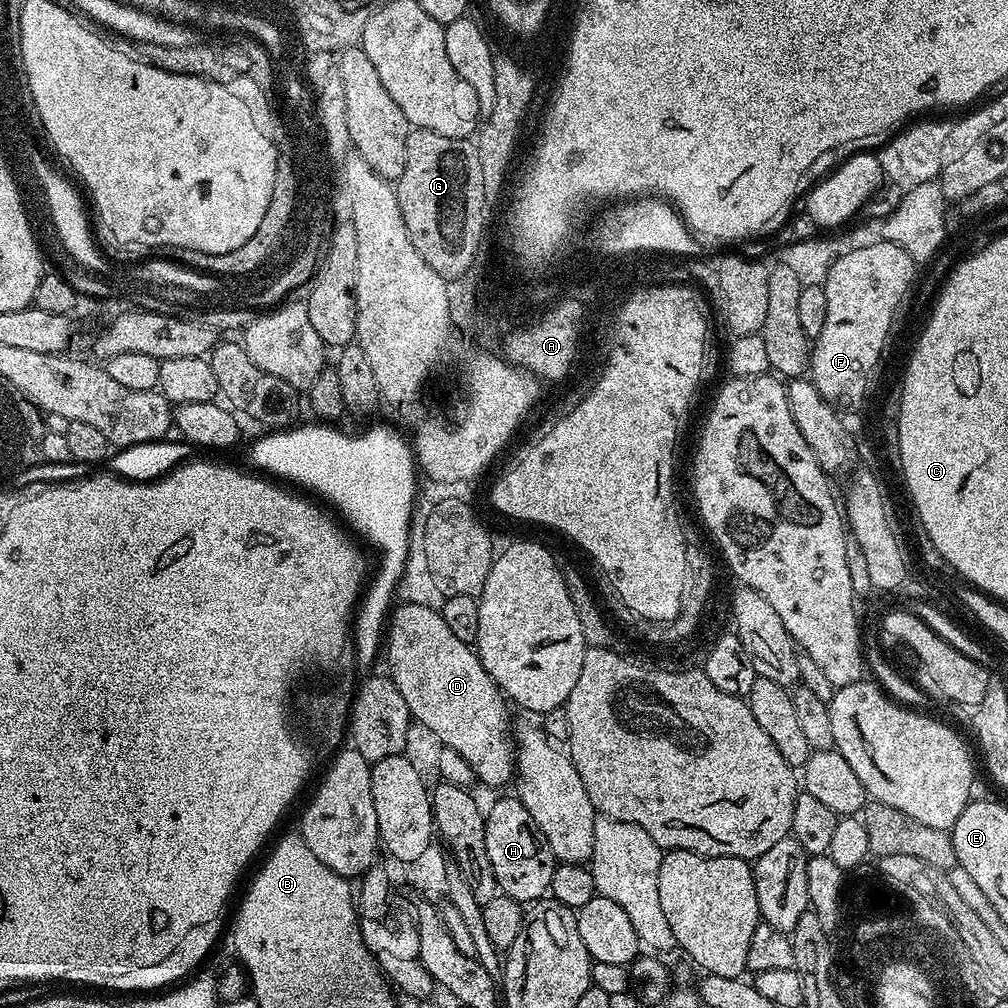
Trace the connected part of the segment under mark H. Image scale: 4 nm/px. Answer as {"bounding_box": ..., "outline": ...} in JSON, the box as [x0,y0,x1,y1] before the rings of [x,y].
{"bounding_box":[484,795,558,902],"outline":[[[515,795],[504,796],[487,805],[484,829],[486,858],[490,858],[497,889],[503,895],[521,902],[545,899],[549,895],[558,861],[550,850],[550,842],[546,842],[542,830],[538,830],[538,822],[530,818],[530,810],[526,810]]]}

